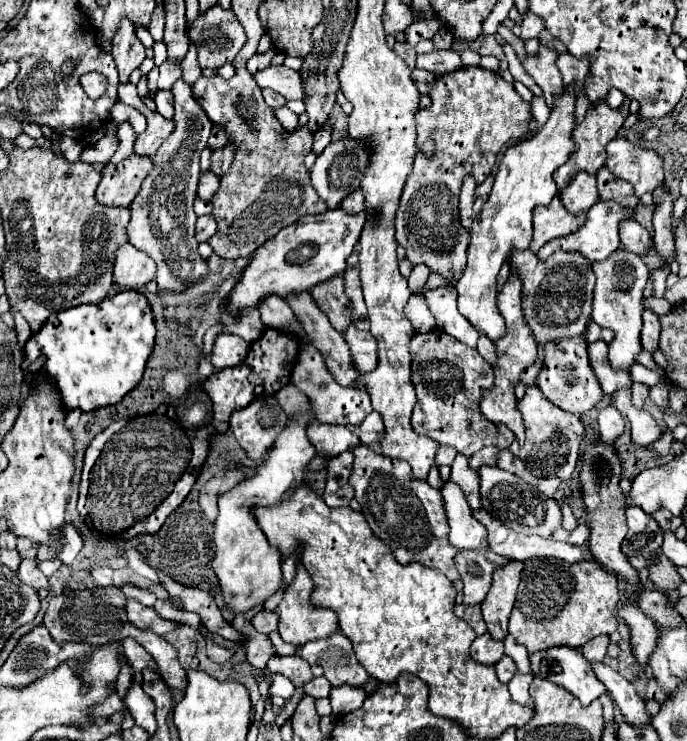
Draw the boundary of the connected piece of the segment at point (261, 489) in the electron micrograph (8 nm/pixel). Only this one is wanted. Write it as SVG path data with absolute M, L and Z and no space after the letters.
M308 408L306 412L296 412L276 438L274 446L264 456L264 462L254 468L254 474L230 488L228 492L224 492L218 500L220 512L214 524L216 556L212 568L220 580L224 602L234 612L244 612L256 604L264 604L264 600L272 596L280 586L282 554L276 546L268 542L252 510L254 506L280 504L288 500L298 490L298 486L302 486L304 468L316 456L316 448L306 436L306 428L314 418L316 414L312 408Z

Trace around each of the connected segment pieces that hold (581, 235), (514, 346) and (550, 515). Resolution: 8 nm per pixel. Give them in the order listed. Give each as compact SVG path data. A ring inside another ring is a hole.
M598 200L590 210L588 210L588 222L586 226L582 226L580 230L568 234L568 236L560 236L560 238L554 238L550 242L546 242L540 250L538 250L538 258L540 260L546 260L552 252L556 250L568 250L568 252L580 252L584 254L590 262L596 262L596 260L606 260L614 250L618 250L620 246L620 236L618 236L618 228L620 228L620 222L632 218L636 212L636 208L624 208L620 206L618 202L614 200Z
M514 272L514 274L510 274L508 282L504 284L502 292L498 294L498 308L500 308L500 314L504 316L504 320L506 320L506 334L504 334L504 338L500 338L500 340L494 342L496 354L498 354L498 362L494 364L494 384L480 398L480 412L488 420L492 420L492 422L506 424L516 434L518 442L524 440L524 424L522 424L520 412L516 410L516 402L518 400L514 396L514 386L518 384L520 372L524 372L526 368L530 368L536 362L536 358L538 358L538 346L536 346L532 330L528 328L528 324L524 320L524 314L522 314L520 294L522 294L522 280Z
M482 466L478 472L480 472L482 508L488 510L488 514L498 518L500 522L504 522L508 528L516 528L516 532L526 532L526 534L538 534L542 538L550 538L552 532L560 528L562 522L560 504L552 498L546 498L536 486L526 484L516 474L492 466Z

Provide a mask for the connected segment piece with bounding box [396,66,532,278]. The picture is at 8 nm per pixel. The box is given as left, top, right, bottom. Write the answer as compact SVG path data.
M464 66L450 74L438 74L436 82L430 84L428 94L432 98L432 104L426 110L418 110L416 126L420 142L424 142L426 138L432 138L436 142L436 154L432 158L416 154L416 162L396 214L396 240L406 248L406 256L412 260L412 264L424 262L432 272L438 272L446 278L458 278L464 272L466 250L470 242L468 230L464 230L458 220L458 194L462 180L464 176L474 176L476 184L482 184L492 172L500 150L528 138L528 122L532 120L532 114L530 104L518 96L512 84L502 80L498 72L490 72L478 66Z

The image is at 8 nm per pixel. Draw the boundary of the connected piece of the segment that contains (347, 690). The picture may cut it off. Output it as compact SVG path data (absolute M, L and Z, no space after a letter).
M342 686L340 690L332 690L330 692L330 702L332 702L332 714L338 718L342 714L346 714L348 710L360 708L362 702L366 700L366 694L362 688L352 690L350 686Z

